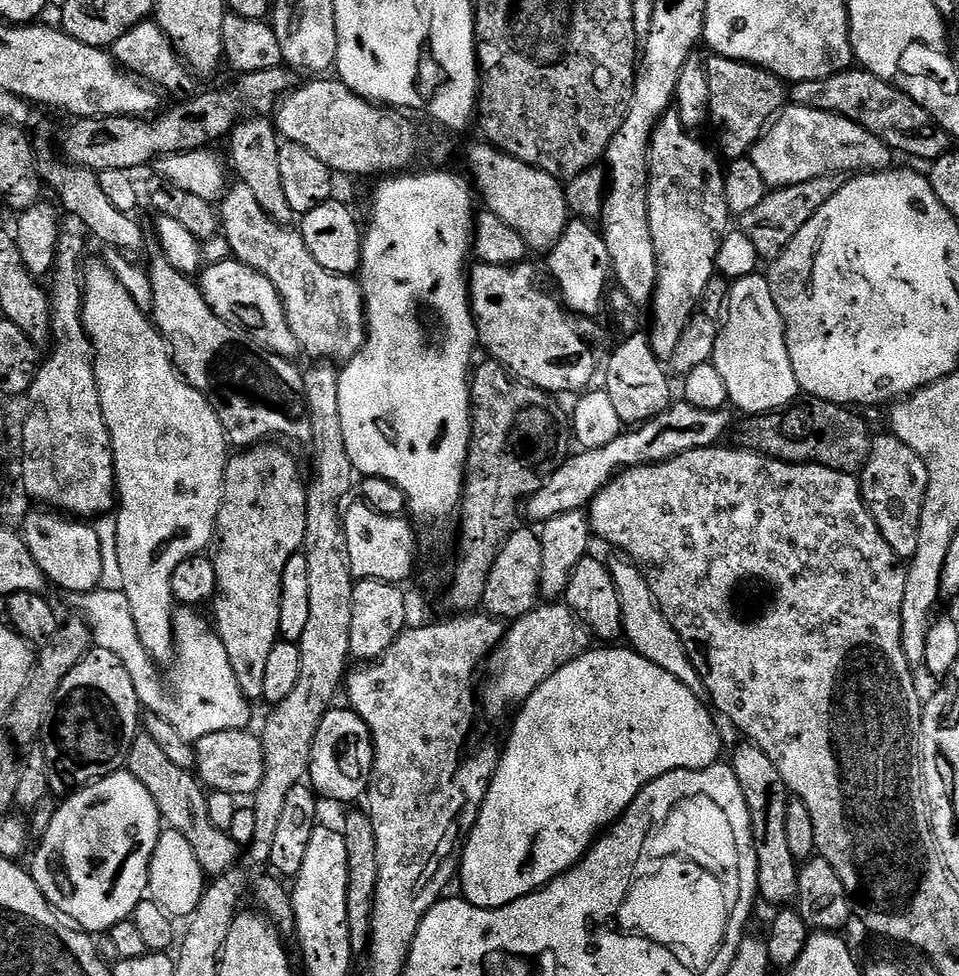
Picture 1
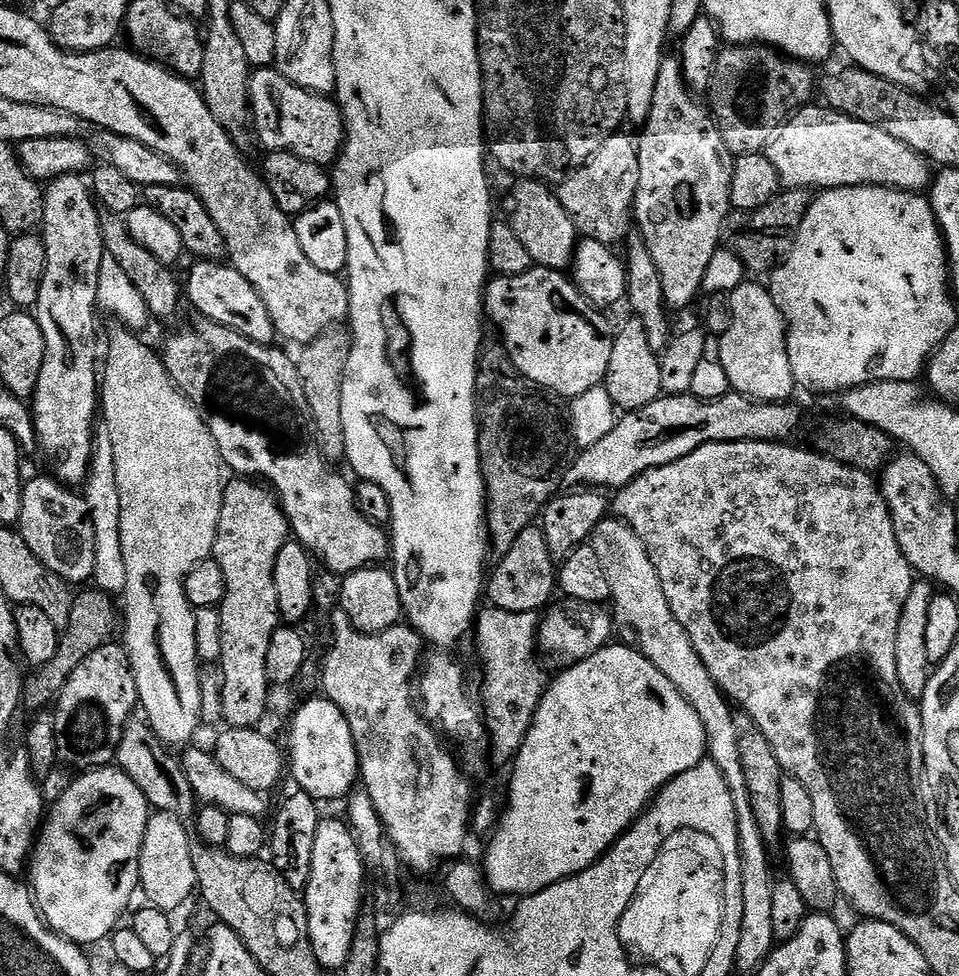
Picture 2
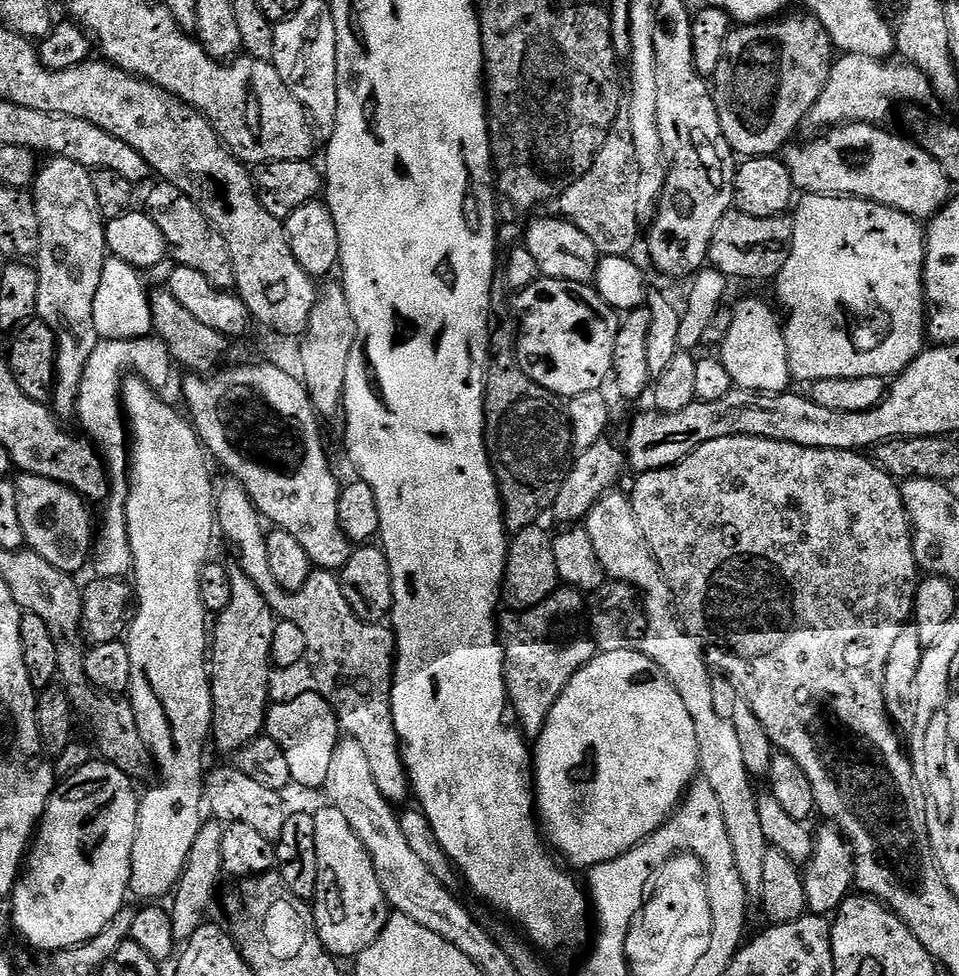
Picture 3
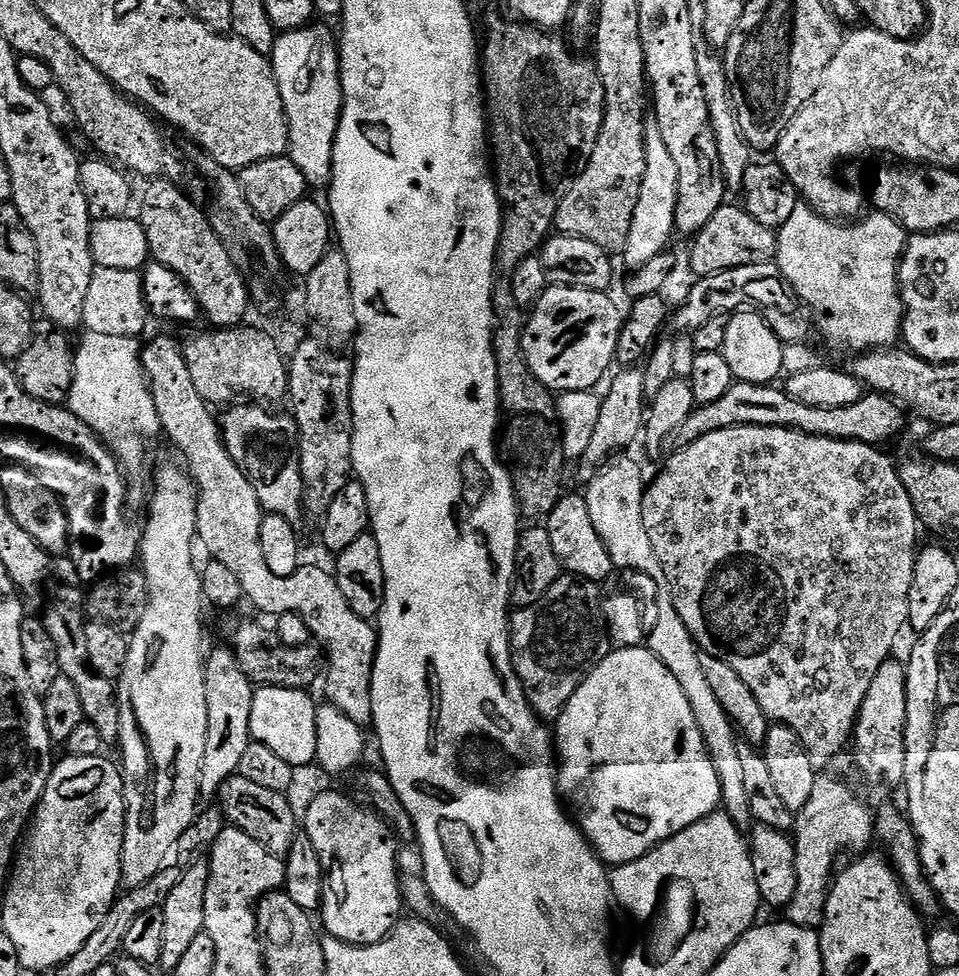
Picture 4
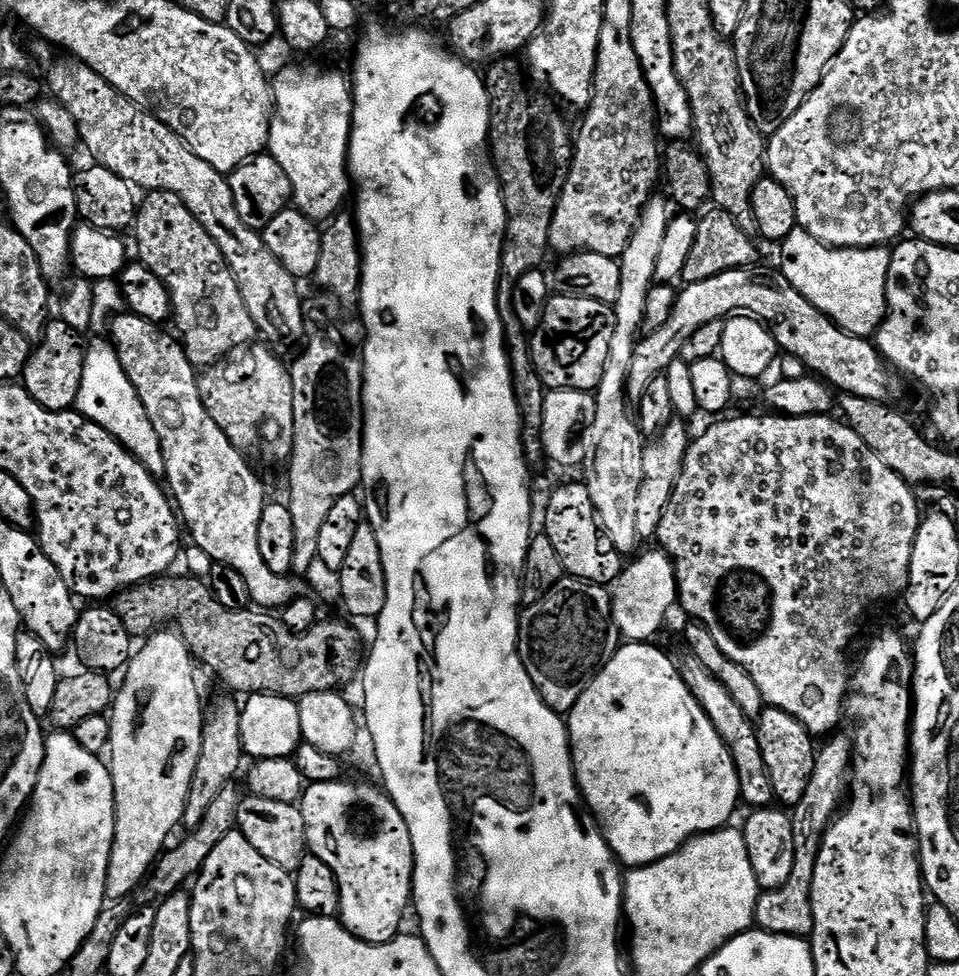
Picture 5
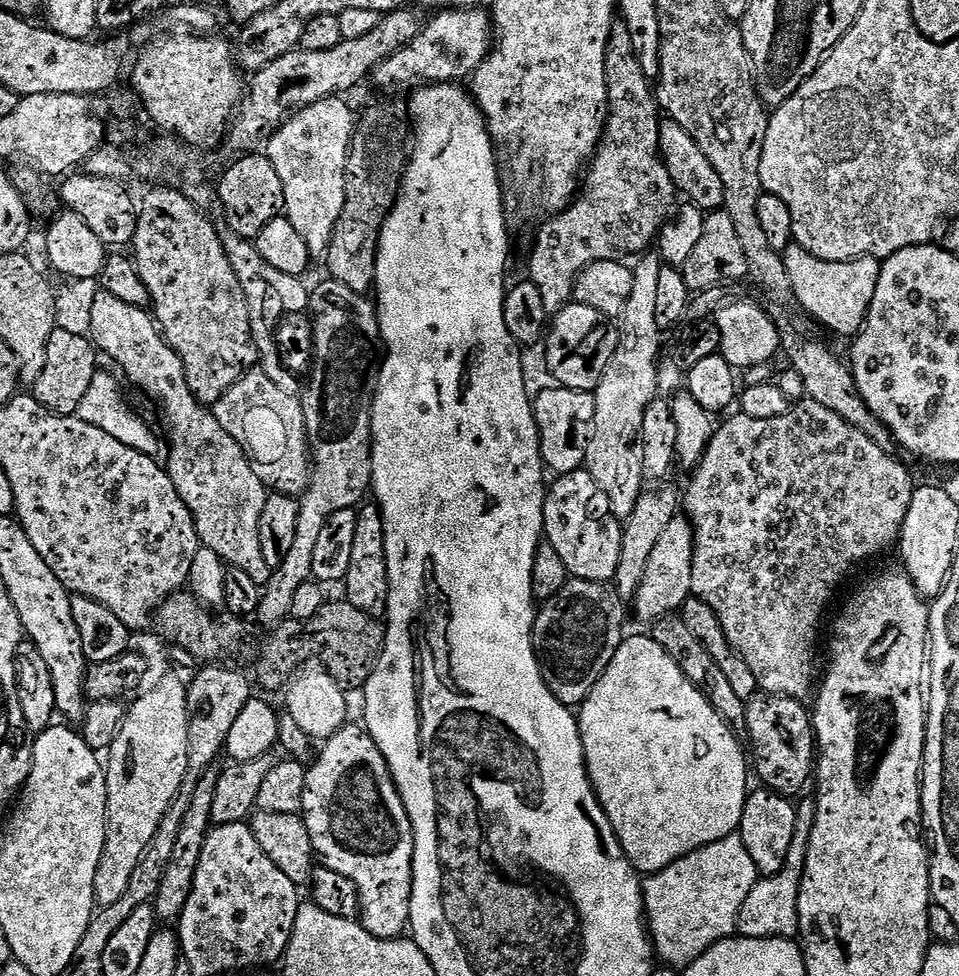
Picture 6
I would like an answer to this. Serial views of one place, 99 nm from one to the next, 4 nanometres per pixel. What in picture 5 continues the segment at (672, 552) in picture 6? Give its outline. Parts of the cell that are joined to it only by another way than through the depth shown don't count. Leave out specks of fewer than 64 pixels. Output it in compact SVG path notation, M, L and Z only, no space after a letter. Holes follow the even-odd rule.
M663 550L648 552L641 560L625 567L619 578L611 585L612 620L621 637L628 642L652 642L660 627L678 604L676 591L676 566Z

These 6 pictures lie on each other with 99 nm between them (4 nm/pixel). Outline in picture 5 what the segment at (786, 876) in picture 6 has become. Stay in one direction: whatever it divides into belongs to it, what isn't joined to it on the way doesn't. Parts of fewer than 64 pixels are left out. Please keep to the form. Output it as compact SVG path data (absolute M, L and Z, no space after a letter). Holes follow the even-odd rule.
M833 735L825 748L822 748L822 760L828 764L837 764L844 768L821 767L813 776L802 802L798 802L790 812L792 829L794 830L794 870L790 878L781 888L761 891L756 903L755 927L761 932L773 932L779 936L811 937L814 926L814 910L812 909L812 883L814 882L814 866L820 853L820 844L824 841L824 833L828 825L837 815L836 803L840 800L840 791L846 788L846 772L854 755L854 744L844 736Z

